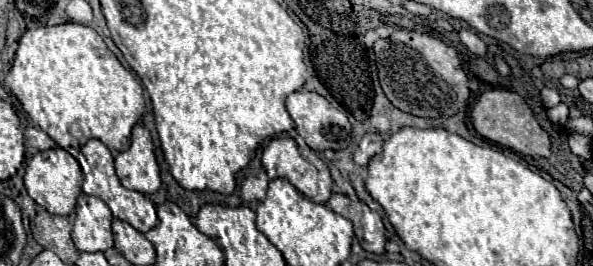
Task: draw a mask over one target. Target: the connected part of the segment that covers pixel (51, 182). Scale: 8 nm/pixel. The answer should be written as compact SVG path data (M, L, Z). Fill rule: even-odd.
M54 147L48 151L40 151L36 153L28 165L26 165L26 175L24 175L24 185L28 189L28 195L40 205L44 207L48 213L52 215L72 215L74 207L76 207L76 199L82 191L82 169L78 165L78 161L64 149Z

